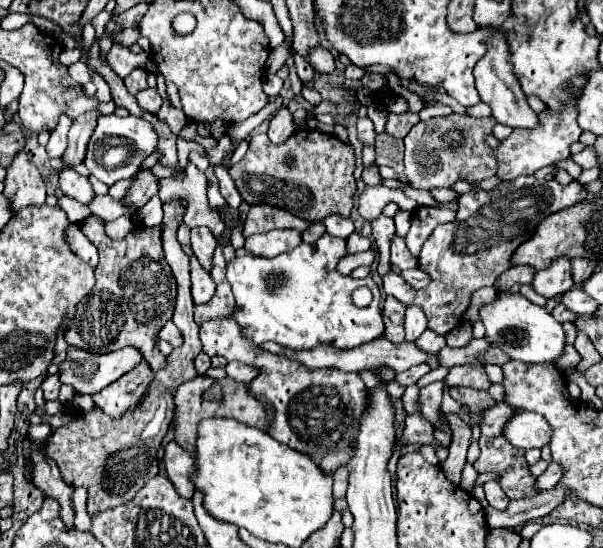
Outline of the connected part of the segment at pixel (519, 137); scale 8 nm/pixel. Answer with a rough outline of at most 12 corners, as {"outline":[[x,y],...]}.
{"outline":[[568,98],[494,148],[502,182],[570,156],[582,134]]}

